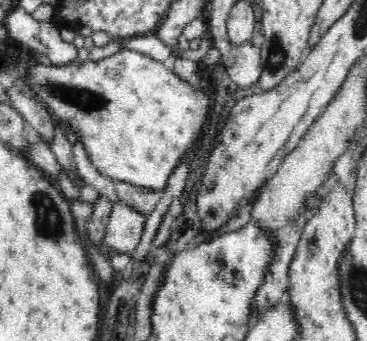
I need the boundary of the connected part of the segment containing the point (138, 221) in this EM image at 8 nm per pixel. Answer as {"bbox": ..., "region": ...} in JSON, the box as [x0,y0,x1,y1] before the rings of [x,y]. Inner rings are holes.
{"bbox":[104,201,146,254],"region":[[[119,201],[113,203],[113,211],[107,224],[104,242],[119,254],[129,254],[137,247],[143,233],[146,217]]]}

